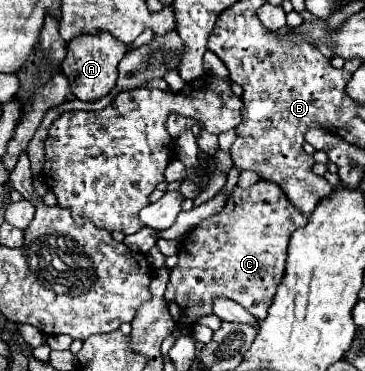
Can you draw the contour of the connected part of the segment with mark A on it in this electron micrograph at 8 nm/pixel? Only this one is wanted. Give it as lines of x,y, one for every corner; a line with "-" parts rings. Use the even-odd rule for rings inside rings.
100,31
96,35
80,35
66,43
66,59
60,65
60,71
70,83
70,89
74,97
80,101
96,101
104,95
108,95
114,89
116,77
118,77
118,61
126,55
128,45
118,41
116,37
110,37
108,33

